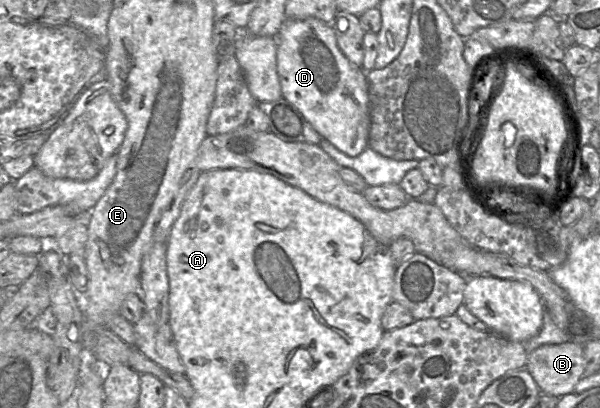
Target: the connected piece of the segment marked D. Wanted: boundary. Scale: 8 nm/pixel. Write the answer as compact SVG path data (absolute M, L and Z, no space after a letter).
M286 18L276 36L277 72L282 97L293 104L307 122L339 151L356 157L369 147L370 111L368 81L364 70L349 61L339 49L331 24L317 18Z

